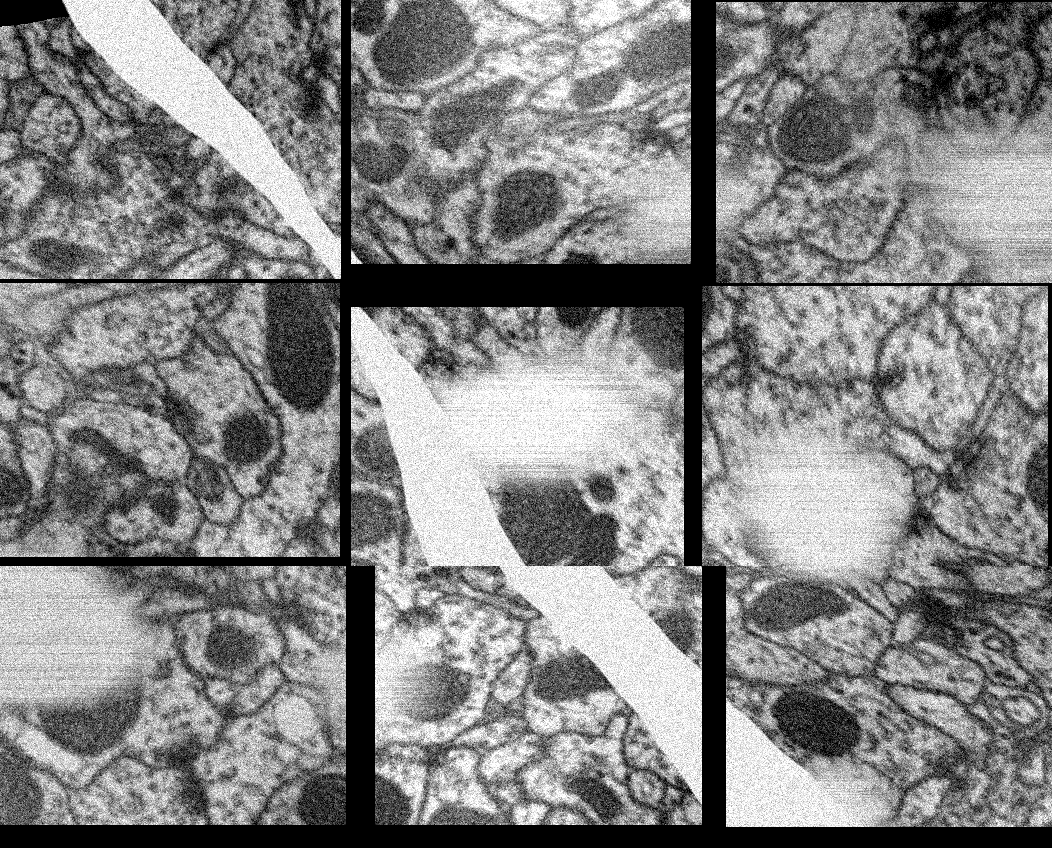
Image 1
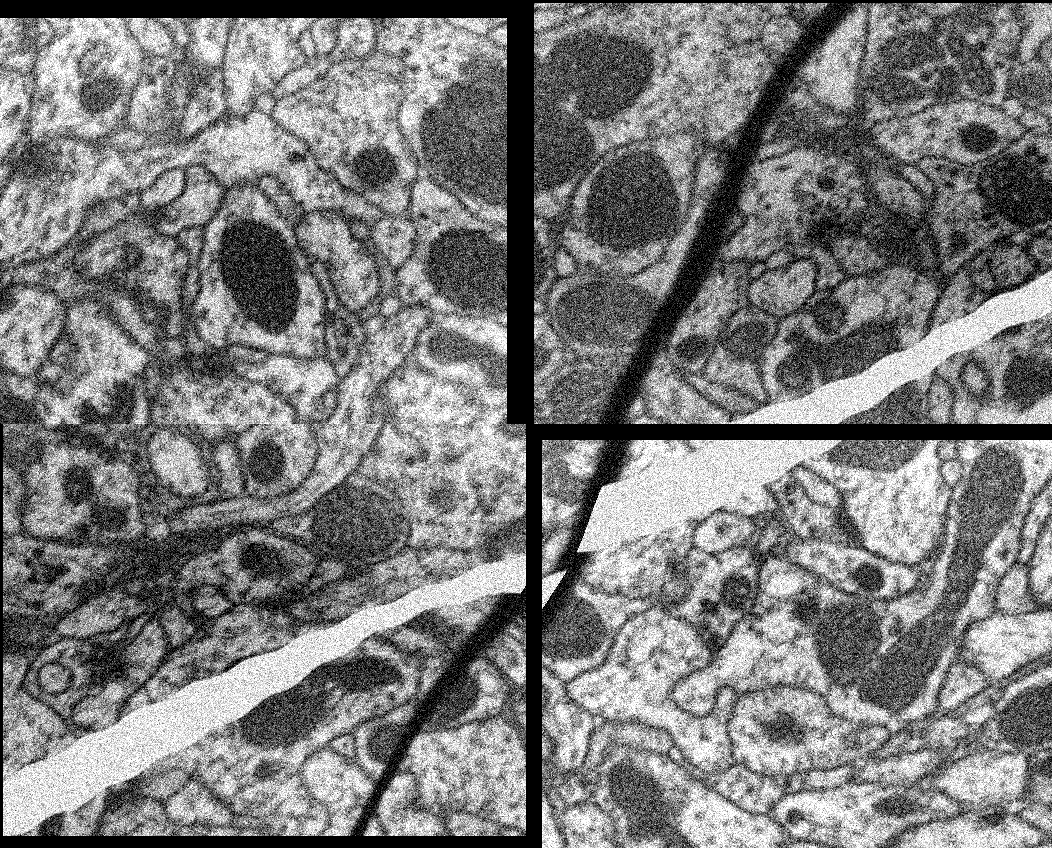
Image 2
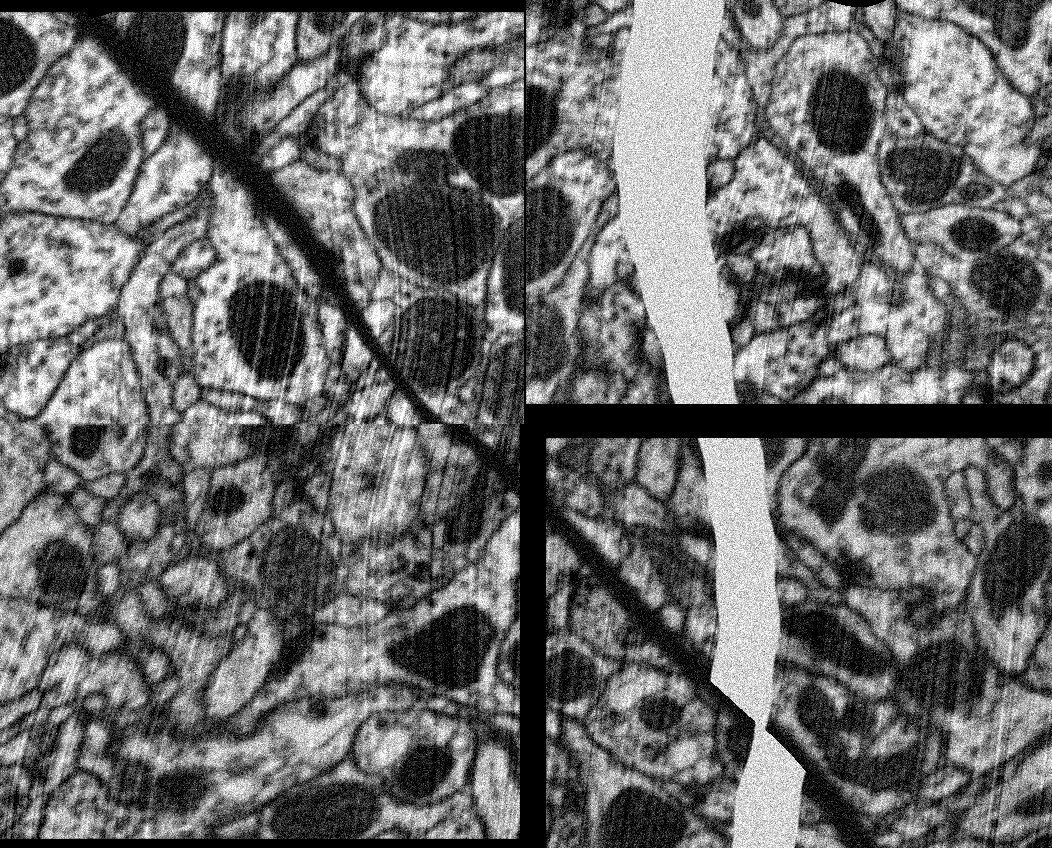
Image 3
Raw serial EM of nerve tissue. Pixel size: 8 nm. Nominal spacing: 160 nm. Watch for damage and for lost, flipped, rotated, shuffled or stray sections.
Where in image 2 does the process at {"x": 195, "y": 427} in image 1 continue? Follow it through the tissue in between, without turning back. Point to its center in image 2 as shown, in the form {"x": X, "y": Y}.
{"x": 694, "y": 333}

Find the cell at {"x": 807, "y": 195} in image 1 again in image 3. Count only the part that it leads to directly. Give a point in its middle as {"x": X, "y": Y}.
{"x": 192, "y": 260}

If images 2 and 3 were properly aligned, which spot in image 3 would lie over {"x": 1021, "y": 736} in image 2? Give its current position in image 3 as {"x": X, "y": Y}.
{"x": 1027, "y": 820}

